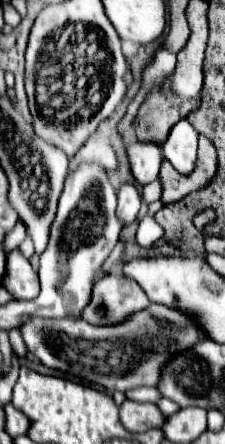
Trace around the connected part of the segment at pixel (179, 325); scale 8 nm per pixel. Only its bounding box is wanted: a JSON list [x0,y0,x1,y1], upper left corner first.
[21,303,205,391]

